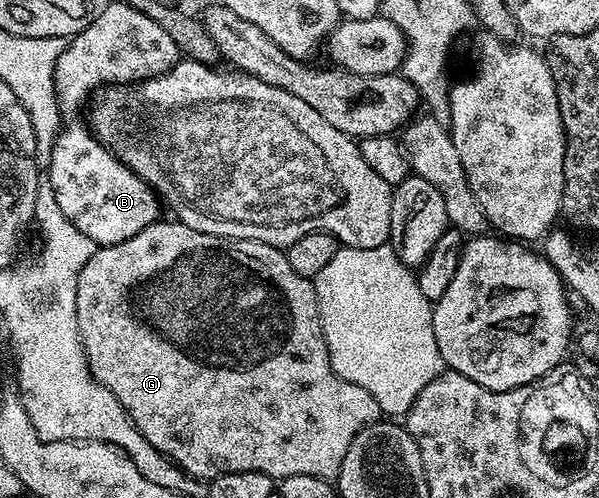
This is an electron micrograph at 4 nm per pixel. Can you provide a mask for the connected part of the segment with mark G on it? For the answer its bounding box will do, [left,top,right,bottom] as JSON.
[77,221,381,481]

